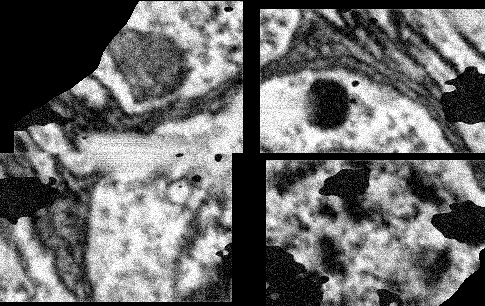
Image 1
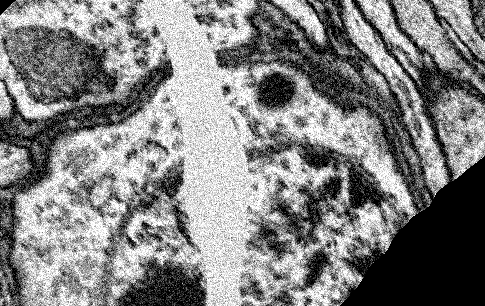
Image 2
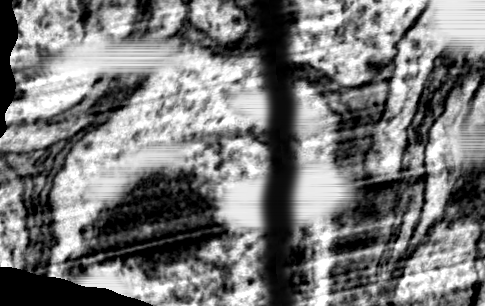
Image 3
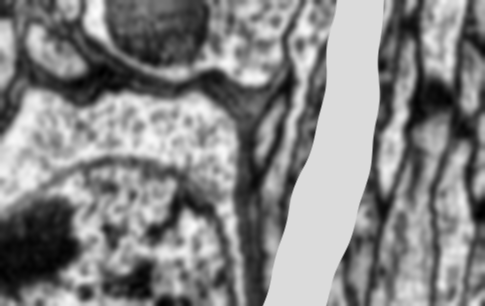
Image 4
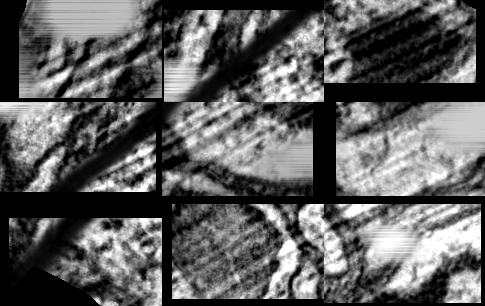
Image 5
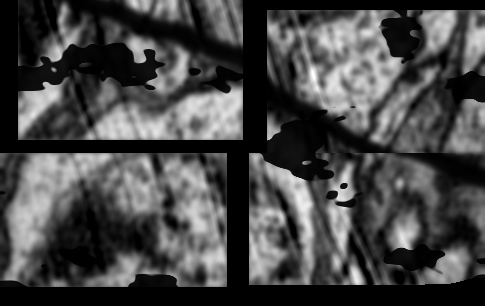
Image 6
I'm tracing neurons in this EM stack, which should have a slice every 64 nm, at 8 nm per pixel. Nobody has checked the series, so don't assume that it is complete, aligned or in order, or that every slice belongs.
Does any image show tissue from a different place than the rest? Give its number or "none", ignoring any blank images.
none

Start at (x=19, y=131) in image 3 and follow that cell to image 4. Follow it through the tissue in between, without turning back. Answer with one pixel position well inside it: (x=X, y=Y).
(x=2, y=71)

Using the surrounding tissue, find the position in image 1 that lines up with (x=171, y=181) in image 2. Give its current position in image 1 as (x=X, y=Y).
(x=289, y=184)

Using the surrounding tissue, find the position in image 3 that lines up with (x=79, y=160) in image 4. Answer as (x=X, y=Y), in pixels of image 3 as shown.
(x=210, y=136)

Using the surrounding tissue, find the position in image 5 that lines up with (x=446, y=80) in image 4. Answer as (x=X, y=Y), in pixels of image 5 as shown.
(x=13, y=146)

